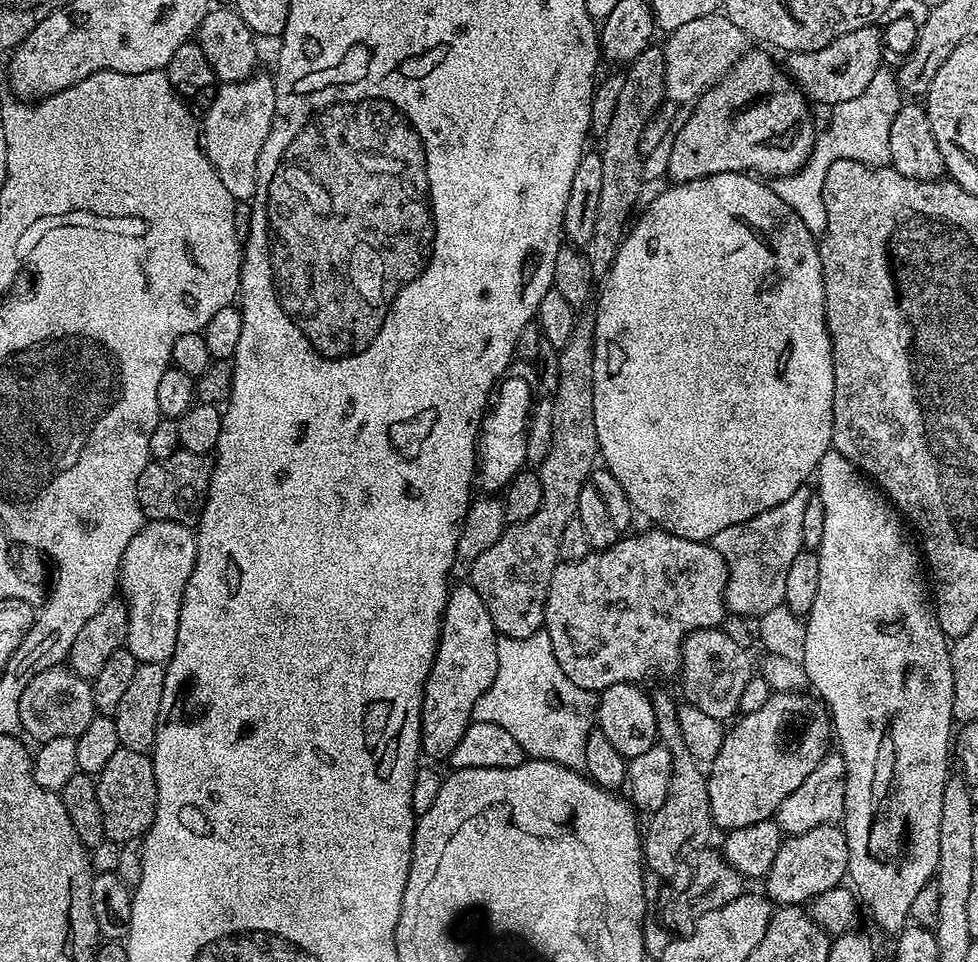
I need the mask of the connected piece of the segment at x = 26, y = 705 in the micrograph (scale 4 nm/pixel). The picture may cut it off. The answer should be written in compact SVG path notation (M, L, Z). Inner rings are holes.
M67 666L47 668L34 678L22 690L22 702L18 702L18 718L25 737L33 736L36 742L50 738L75 738L90 726L93 716L97 715L94 706L94 694L89 681Z

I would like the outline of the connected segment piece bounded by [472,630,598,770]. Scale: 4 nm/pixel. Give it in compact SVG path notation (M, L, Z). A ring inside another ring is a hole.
M541 630L528 638L500 636L496 649L498 674L494 674L494 682L486 694L478 698L472 711L473 720L494 722L494 726L510 730L514 742L518 742L529 757L583 769L586 738L596 724L597 697L582 690L582 686L574 686L574 682L562 674L548 632Z

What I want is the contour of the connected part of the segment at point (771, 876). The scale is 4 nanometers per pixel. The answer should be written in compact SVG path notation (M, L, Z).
M835 824L814 826L814 830L806 830L797 836L781 839L778 858L774 858L774 866L770 866L763 891L776 906L804 906L815 900L818 894L826 894L826 890L839 888L845 883L848 875L848 847L843 827Z

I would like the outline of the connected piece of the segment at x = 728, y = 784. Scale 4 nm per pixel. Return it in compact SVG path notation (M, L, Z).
M804 690L773 691L761 708L743 713L731 727L724 733L718 758L712 760L706 772L712 822L717 829L724 828L723 830L773 819L784 799L794 794L794 790L798 790L798 786L802 786L802 782L806 782L806 778L810 778L810 774L818 770L820 763L830 755L831 748L828 747L833 747L834 744L834 729L824 701Z

